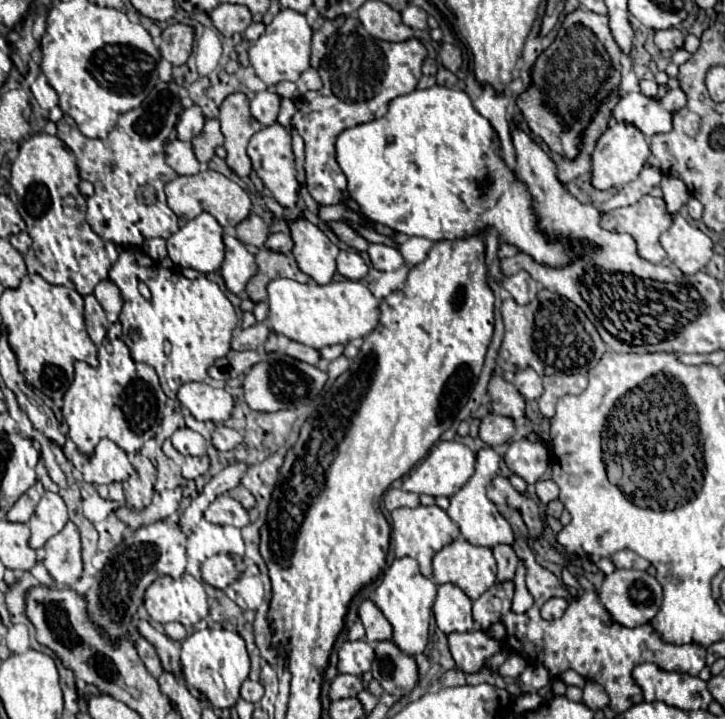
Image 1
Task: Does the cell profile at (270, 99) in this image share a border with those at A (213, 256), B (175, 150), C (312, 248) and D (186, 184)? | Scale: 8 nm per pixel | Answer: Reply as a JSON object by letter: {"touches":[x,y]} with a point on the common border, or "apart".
{"A":"apart","B":"apart","C":"apart","D":"apart"}

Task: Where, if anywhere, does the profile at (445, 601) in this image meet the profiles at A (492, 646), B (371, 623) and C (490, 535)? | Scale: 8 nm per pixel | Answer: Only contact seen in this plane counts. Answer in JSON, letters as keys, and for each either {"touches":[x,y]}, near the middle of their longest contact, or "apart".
{"A":{"touches":[462,631]},"B":"apart","C":"apart"}

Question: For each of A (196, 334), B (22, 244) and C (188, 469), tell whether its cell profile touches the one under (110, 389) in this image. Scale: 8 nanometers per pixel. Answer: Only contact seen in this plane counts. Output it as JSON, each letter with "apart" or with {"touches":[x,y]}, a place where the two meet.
{"A":{"touches":[146,364]},"B":"apart","C":"apart"}

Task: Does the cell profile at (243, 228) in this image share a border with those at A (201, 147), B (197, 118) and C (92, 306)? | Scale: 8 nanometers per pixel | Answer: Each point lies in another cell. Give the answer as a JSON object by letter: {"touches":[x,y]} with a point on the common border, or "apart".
{"A":"apart","B":"apart","C":"apart"}

